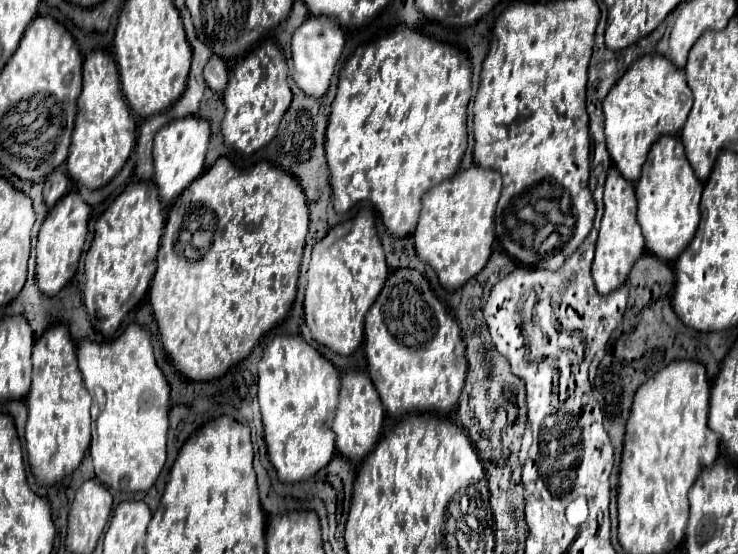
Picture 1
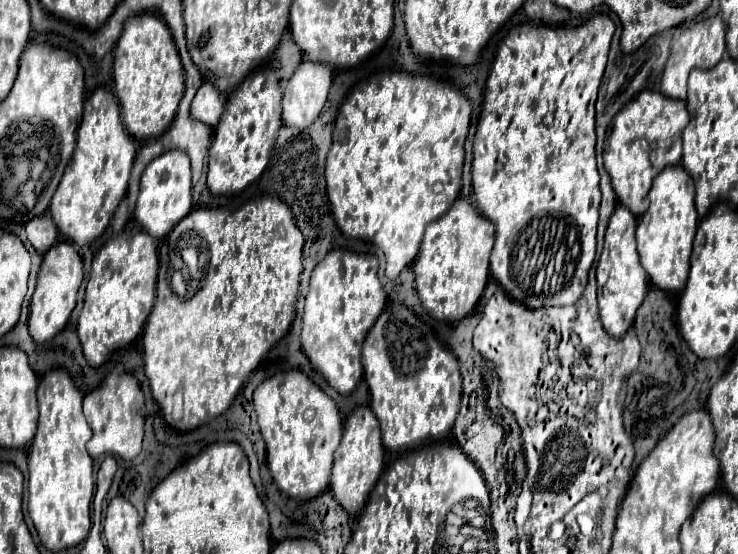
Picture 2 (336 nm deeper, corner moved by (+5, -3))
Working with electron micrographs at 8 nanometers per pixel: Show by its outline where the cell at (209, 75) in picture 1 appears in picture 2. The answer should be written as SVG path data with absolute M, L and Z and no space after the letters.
M203 83L191 103L191 119L215 127L215 123L219 123L221 113L223 113L221 93L211 83Z

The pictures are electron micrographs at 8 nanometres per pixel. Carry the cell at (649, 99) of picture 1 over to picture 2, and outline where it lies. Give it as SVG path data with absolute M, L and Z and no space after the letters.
M659 91L639 93L615 115L609 139L603 147L603 161L611 175L619 203L625 205L635 217L647 211L647 195L659 171L681 163L681 133L687 123L689 113L685 101L669 99Z

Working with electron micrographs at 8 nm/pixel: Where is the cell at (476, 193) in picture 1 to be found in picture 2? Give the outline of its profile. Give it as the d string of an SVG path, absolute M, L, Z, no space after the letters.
M457 199L445 215L425 229L421 251L413 261L413 273L417 297L433 319L457 323L475 309L489 279L489 255L493 241L493 223L485 219L467 199Z

